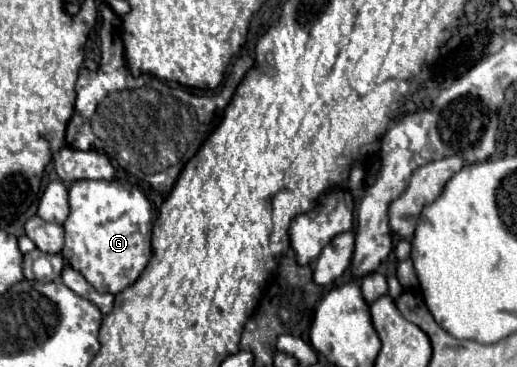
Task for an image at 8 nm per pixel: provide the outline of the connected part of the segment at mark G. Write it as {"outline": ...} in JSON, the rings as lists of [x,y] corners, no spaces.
{"outline":[[[121,179],[109,181],[75,181],[69,189],[69,207],[71,213],[65,227],[65,247],[61,251],[67,265],[79,271],[99,293],[119,293],[129,287],[145,269],[151,257],[151,203],[147,197],[133,185]]]}

